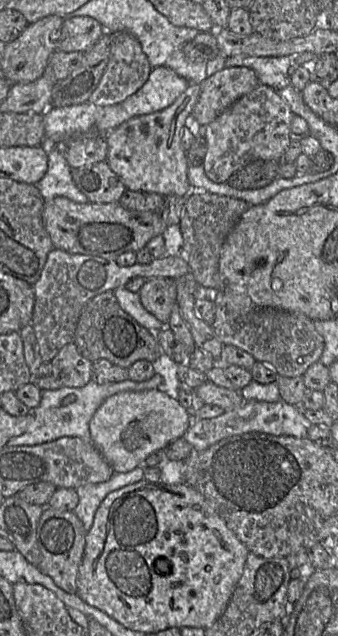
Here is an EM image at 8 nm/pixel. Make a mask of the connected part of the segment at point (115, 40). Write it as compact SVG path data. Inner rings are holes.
M128 32L111 33L111 46L107 66L101 80L89 98L97 106L115 105L137 92L148 80L152 70L139 41Z

